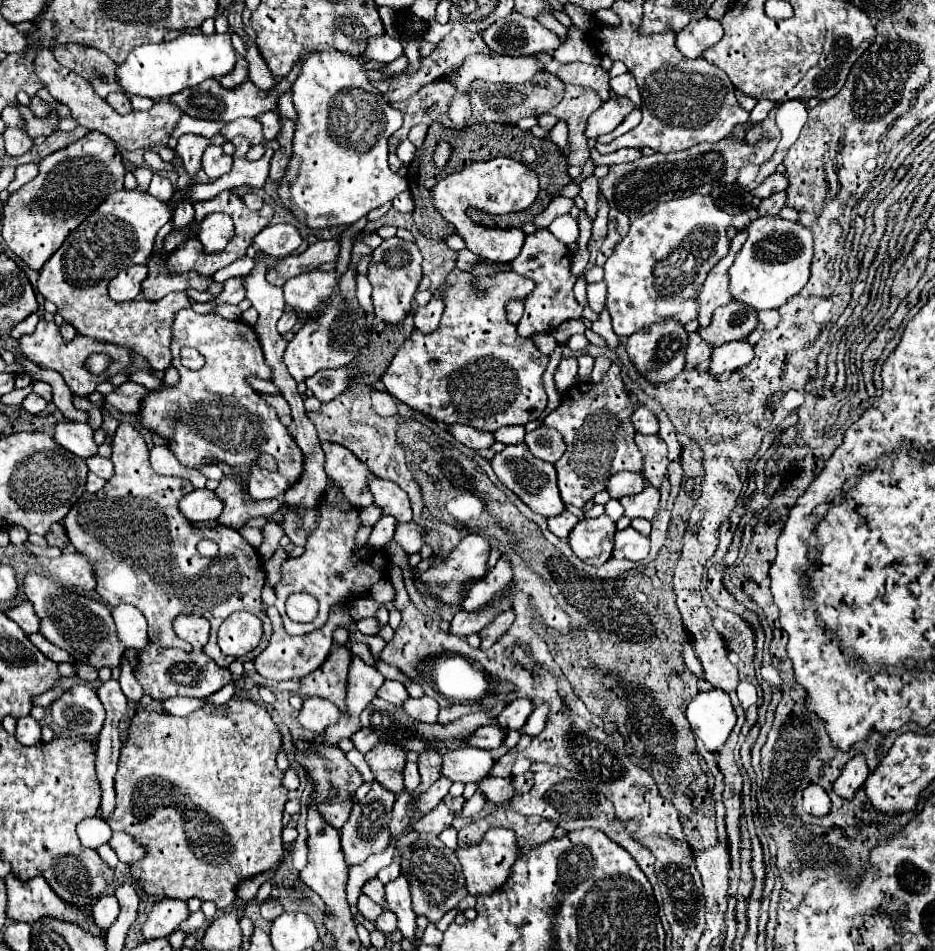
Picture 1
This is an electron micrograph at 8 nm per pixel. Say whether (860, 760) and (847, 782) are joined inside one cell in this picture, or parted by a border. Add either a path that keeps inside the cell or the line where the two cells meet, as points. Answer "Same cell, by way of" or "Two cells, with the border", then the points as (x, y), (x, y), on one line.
Same cell, by way of (851, 770)

